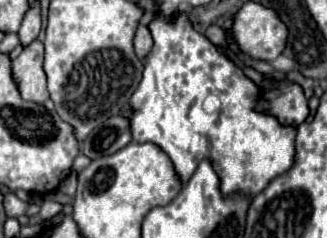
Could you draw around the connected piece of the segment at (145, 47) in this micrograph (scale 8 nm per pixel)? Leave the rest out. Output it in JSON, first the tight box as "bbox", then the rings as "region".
{"bbox":[134,25,152,59],"region":[[[140,25],[140,27],[138,27],[138,31],[136,31],[136,35],[134,35],[134,53],[142,59],[142,57],[146,57],[146,55],[148,55],[150,47],[152,47],[150,31],[148,31],[148,27],[146,27],[146,25]]]}

